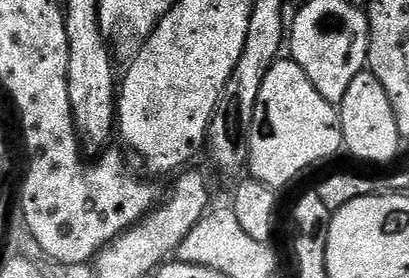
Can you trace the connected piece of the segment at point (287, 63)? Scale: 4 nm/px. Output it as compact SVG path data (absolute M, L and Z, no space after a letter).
M281 58L270 66L266 78L262 82L262 94L256 99L256 109L252 115L252 125L248 127L248 163L251 179L262 182L266 186L283 190L295 176L303 174L307 168L328 160L331 156L341 155L344 147L340 113L337 105L326 102L318 90L314 90L314 82L306 78L306 70L298 66L291 58Z

